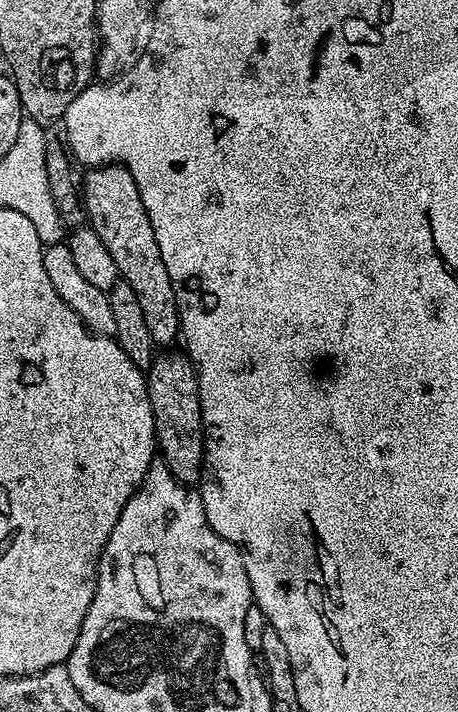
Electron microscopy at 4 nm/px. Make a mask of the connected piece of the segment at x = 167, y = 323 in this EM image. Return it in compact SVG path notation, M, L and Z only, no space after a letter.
M115 162L96 166L88 177L82 180L82 199L87 223L102 238L106 250L110 250L110 258L114 258L119 279L134 290L146 326L150 329L150 338L158 346L172 346L180 336L180 315L178 302L174 298L174 286L170 282L170 274L162 262L162 254L158 254L158 242L154 239L154 226L150 226L150 218L146 214L146 206L142 206L142 198L138 186L130 174L130 170Z

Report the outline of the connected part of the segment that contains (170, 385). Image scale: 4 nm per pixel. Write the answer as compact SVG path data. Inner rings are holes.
M168 350L163 354L157 355L148 369L146 369L146 379L148 381L148 397L150 398L150 406L152 407L152 413L154 414L154 430L156 431L156 446L159 455L162 457L165 464L167 464L169 470L174 474L174 478L180 484L186 484L189 486L196 486L201 483L202 469L204 467L204 423L202 422L202 410L200 409L200 387L198 386L198 378L196 377L196 366L192 363L191 359L183 351L172 352L176 350Z

